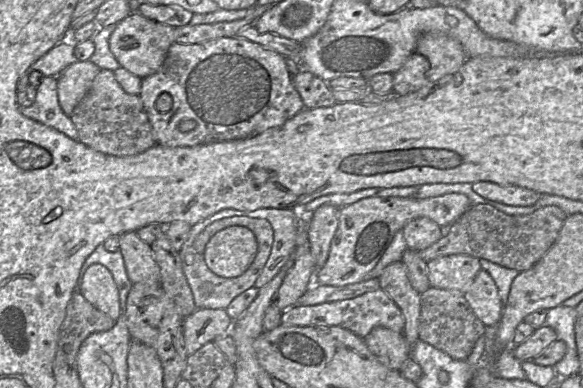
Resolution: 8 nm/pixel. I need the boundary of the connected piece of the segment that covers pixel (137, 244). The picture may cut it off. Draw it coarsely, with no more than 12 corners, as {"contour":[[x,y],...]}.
{"contour":[[135,231],[119,250],[132,284],[160,283],[151,246]]}

